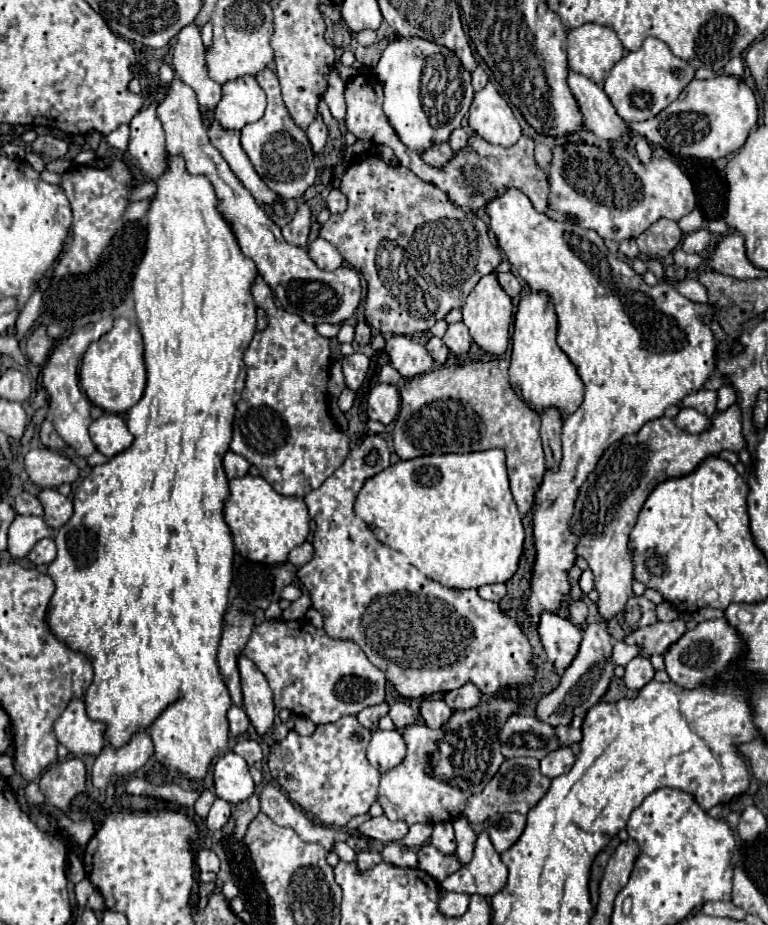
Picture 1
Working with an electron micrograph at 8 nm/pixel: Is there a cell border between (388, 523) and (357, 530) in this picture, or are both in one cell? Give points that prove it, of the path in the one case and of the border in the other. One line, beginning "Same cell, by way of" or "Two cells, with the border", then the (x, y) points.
Two cells, with the border (355, 503), (354, 512), (356, 516), (364, 520), (368, 528), (371, 528), (372, 534), (382, 544), (389, 546), (392, 550), (397, 550)

